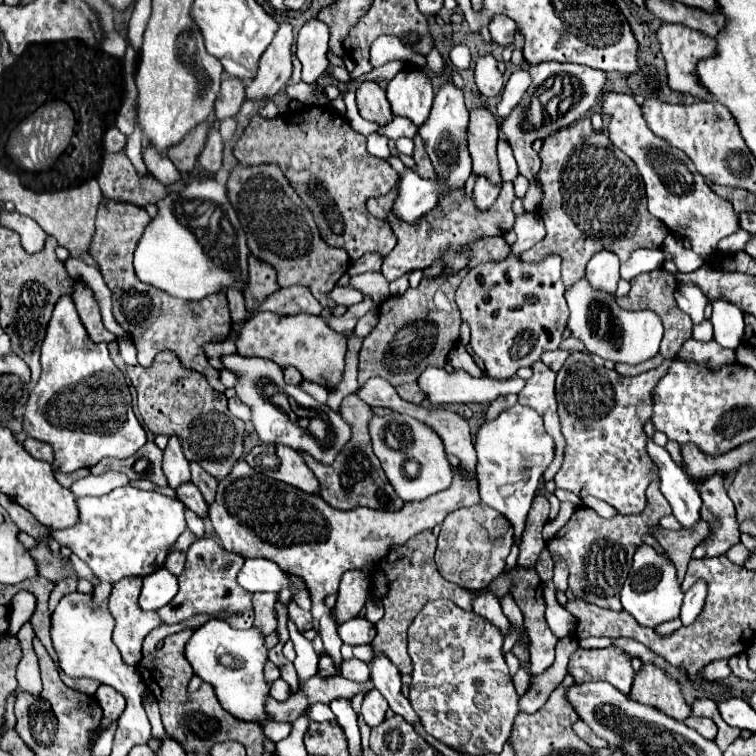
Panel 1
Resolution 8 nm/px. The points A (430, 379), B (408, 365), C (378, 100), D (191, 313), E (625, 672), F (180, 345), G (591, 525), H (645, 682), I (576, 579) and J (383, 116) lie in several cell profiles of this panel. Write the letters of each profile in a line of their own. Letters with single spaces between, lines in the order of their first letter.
A
B
C J
D F
E
G I
H

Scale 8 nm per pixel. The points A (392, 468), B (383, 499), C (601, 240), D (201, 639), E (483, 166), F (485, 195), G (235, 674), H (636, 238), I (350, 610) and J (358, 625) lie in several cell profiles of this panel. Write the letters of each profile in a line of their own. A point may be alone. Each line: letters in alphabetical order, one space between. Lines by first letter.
A
B
C H
D G
E
F
I
J

